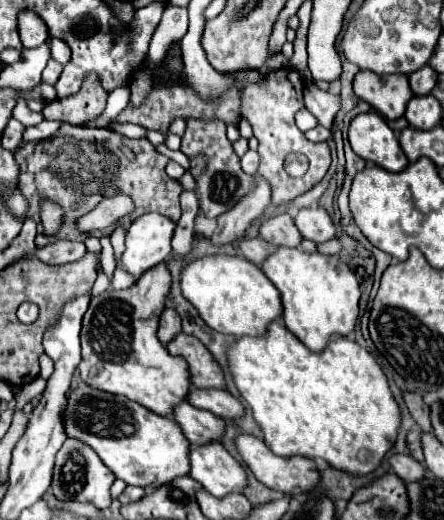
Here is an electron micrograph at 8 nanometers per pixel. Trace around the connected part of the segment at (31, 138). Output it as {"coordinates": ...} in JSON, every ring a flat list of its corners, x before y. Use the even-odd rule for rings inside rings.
{"coordinates":[[43,120,41,124,37,126,29,126,25,132,23,132,23,142,39,142,39,140,45,140,49,138,51,134,55,134,55,130,61,126,61,122,51,122,51,120]]}

